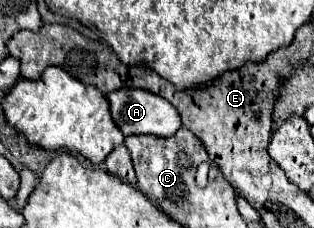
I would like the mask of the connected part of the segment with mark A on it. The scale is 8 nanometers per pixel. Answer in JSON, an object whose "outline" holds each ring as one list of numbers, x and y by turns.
{"outline":[[119,89,119,91,111,91,109,95,105,95,109,101,109,109,111,109,111,117,113,123,123,131,123,135,157,135,157,137,171,137,179,127,181,127,181,119,177,109,173,109,173,105,169,105,169,101,165,101,159,95,153,95,145,89]]}

